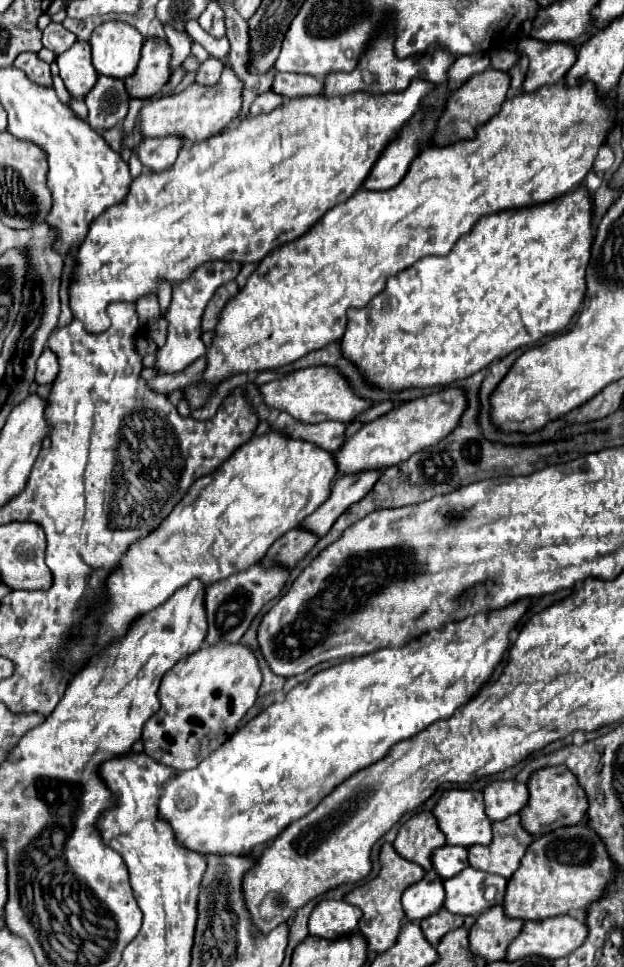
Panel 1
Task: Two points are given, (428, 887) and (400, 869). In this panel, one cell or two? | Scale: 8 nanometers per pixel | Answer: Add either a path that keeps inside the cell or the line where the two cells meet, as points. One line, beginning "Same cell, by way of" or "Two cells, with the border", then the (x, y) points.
Two cells, with the border (406, 919), (402, 905), (402, 895), (409, 886), (422, 880), (425, 877), (426, 871)

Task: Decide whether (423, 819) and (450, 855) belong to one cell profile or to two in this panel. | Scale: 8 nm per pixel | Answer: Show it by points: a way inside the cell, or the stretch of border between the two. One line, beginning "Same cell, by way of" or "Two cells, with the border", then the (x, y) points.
Two cells, with the border (433, 869), (433, 852), (435, 850), (438, 850), (439, 848), (445, 847), (446, 844)

